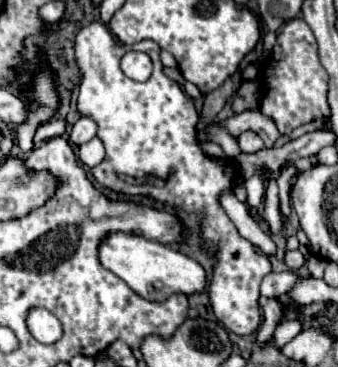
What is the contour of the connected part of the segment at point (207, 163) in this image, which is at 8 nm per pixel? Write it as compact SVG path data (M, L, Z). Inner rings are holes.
M92 22L90 26L84 26L80 32L78 32L78 36L76 36L76 62L78 62L78 66L80 66L80 70L82 70L82 82L80 82L80 94L78 94L78 110L80 110L80 114L84 114L84 116L90 116L90 118L94 118L96 120L96 124L98 124L98 136L100 138L104 138L104 140L134 140L134 146L142 146L142 148L146 148L146 176L150 176L150 162L152 162L152 176L158 176L158 178L164 178L166 180L166 184L160 188L160 190L152 190L152 192L142 192L140 190L140 186L136 186L136 194L128 194L128 192L122 192L122 190L118 190L116 188L116 180L121 180L119 175L124 174L116 174L114 178L112 178L112 186L109 189L115 190L117 192L123 193L125 195L132 196L146 196L154 199L156 202L166 202L166 204L170 204L170 206L174 206L174 208L180 208L180 210L184 210L184 212L198 212L200 216L202 216L202 224L204 224L204 228L202 228L202 236L206 238L206 240L210 240L210 242L214 242L214 244L220 244L220 254L218 254L218 264L216 264L216 268L214 268L214 278L212 278L212 282L210 282L210 286L208 286L208 292L210 292L210 304L212 304L212 308L214 308L214 314L216 314L216 318L222 322L222 326L226 328L226 330L230 330L230 332L234 332L234 334L252 334L256 328L258 328L258 324L260 324L260 316L258 316L258 296L260 296L260 284L262 284L262 278L270 272L270 260L268 260L268 256L258 256L256 252L254 252L254 248L252 248L252 244L248 242L248 240L244 240L240 234L238 234L238 230L236 230L236 226L230 222L230 218L226 216L226 214L222 214L222 206L220 206L220 202L218 202L218 198L220 198L220 194L224 192L224 190L232 190L232 180L234 180L234 176L236 176L236 168L232 166L232 164L228 164L228 162L220 162L220 160L214 160L214 158L210 158L210 156L206 156L202 150L200 150L200 146L198 146L198 140L196 140L196 122L198 122L198 112L196 112L196 108L194 108L194 104L192 104L192 98L176 84L176 82L172 82L170 78L166 78L164 74L162 74L162 62L160 62L160 46L156 44L156 42L152 42L152 40L142 40L142 42L138 42L138 44L132 44L132 46L128 46L128 44L122 44L122 46L116 46L114 44L114 36L110 34L110 30L106 28L106 24L102 24L102 22ZM130 50L142 50L142 52L146 52L150 58L152 58L152 62L154 62L154 70L152 70L152 76L146 80L146 82L134 82L134 80L130 80L122 70L120 70L120 58L126 54L126 52L130 52Z

